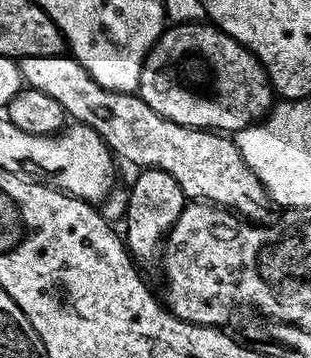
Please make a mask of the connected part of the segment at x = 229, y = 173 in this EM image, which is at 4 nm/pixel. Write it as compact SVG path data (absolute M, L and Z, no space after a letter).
M28 56L17 59L17 64L22 81L29 89L52 96L52 100L58 101L60 108L64 108L75 123L91 126L121 161L123 158L137 168L168 172L168 176L180 184L187 199L212 202L248 222L266 224L275 217L273 200L264 184L260 184L256 172L244 164L244 156L240 156L233 137L222 132L176 124L148 108L137 93L125 94L104 88L92 80L92 76L73 56Z

